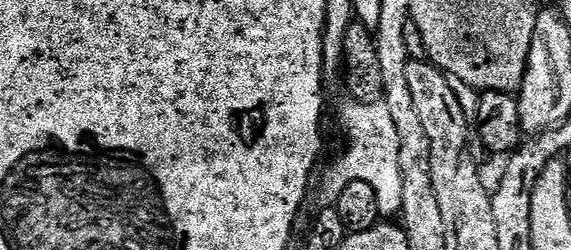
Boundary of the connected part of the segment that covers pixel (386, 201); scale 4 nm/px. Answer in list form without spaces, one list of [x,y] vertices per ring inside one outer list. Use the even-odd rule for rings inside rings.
[[[382,100],[372,104],[347,102],[339,112],[339,120],[347,135],[347,149],[336,164],[328,166],[323,176],[323,196],[327,199],[324,201],[338,200],[341,190],[345,190],[349,182],[366,182],[377,190],[380,217],[398,217],[401,210],[401,165],[397,163],[397,126],[389,115],[389,106],[385,106]]]

